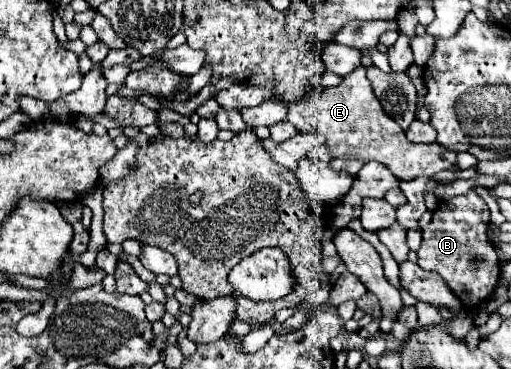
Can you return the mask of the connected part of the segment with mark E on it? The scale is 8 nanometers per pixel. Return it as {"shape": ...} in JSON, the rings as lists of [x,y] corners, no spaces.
{"shape":[[[360,64],[356,66],[350,74],[346,74],[342,78],[342,82],[338,86],[330,86],[330,88],[324,88],[324,98],[322,94],[318,98],[314,96],[306,96],[298,102],[294,102],[294,108],[292,108],[292,126],[296,126],[300,132],[318,132],[326,138],[326,148],[332,152],[334,156],[334,150],[340,146],[340,154],[336,156],[344,156],[344,154],[358,154],[362,160],[376,160],[376,162],[382,162],[386,164],[386,168],[390,168],[390,172],[394,172],[394,176],[398,176],[400,180],[412,180],[420,174],[426,174],[426,176],[432,176],[440,170],[446,170],[450,168],[454,162],[456,162],[456,156],[458,152],[438,144],[438,142],[432,142],[432,144],[412,144],[406,140],[404,136],[404,130],[382,110],[378,98],[374,96],[372,92],[372,86],[366,78],[366,68]]]}

